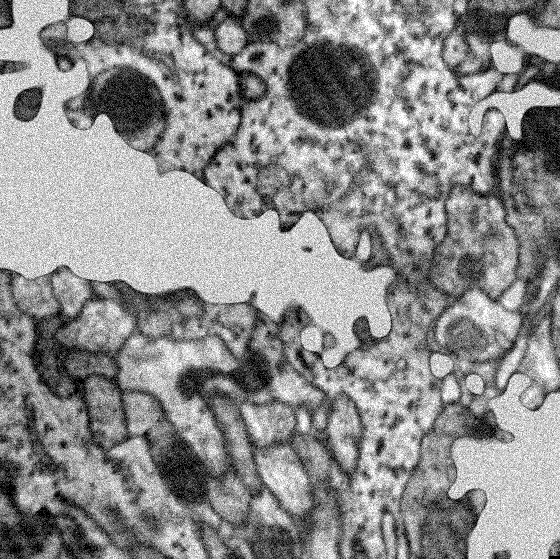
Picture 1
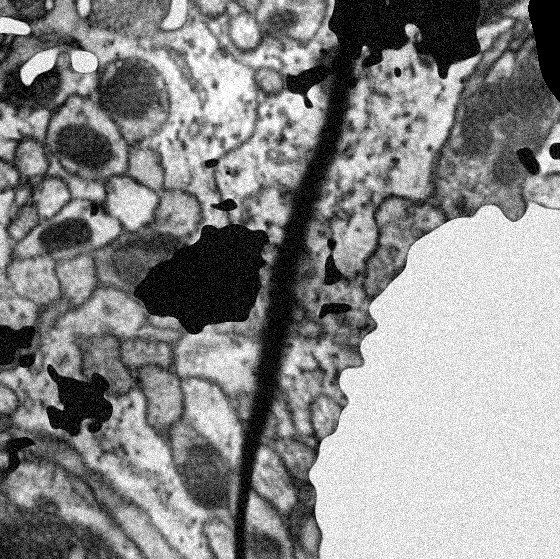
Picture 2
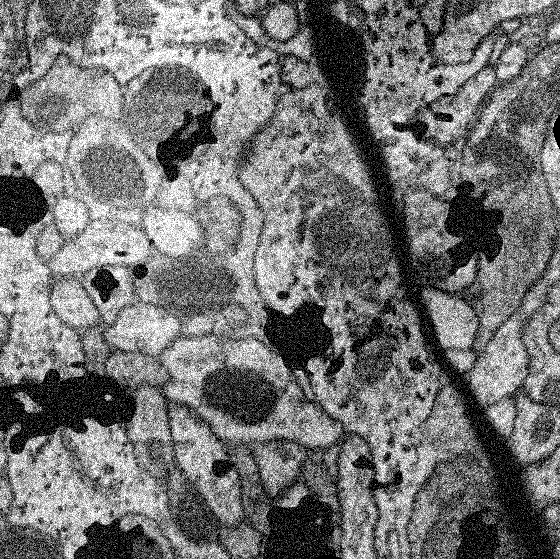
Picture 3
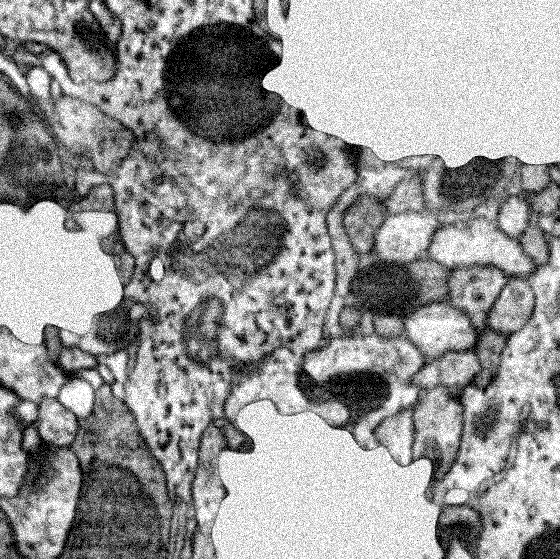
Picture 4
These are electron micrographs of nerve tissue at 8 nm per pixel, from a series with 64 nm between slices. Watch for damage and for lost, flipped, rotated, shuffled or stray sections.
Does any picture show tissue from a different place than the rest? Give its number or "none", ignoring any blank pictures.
none

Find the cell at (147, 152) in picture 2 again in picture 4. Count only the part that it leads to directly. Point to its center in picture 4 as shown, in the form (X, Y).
(409, 194)

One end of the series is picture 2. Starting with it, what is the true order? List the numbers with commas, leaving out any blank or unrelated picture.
2, 1, 3, 4

